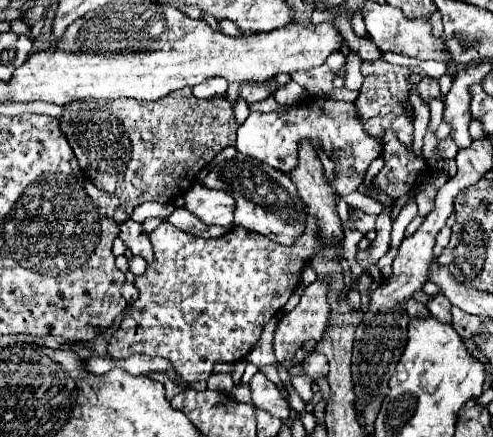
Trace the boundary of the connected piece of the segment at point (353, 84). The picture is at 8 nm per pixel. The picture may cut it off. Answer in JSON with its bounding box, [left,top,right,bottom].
[344,52,363,90]

